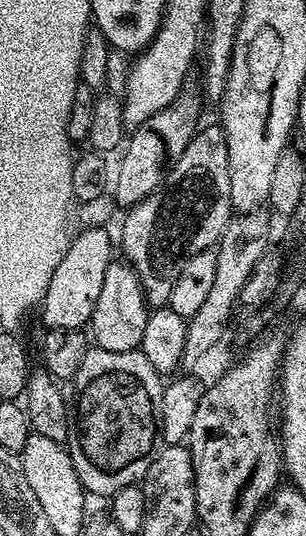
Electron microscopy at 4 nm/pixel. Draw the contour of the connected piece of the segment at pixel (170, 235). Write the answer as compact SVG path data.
M213 124L201 129L190 140L190 144L180 153L179 158L171 163L170 169L163 175L156 191L147 194L137 206L131 207L124 218L124 227L118 234L118 246L124 249L123 257L133 272L138 276L144 290L145 299L152 308L167 307L170 292L174 292L174 283L178 272L186 268L186 260L203 250L211 250L229 229L231 218L234 218L230 200L230 172L228 171L228 145L223 129Z

